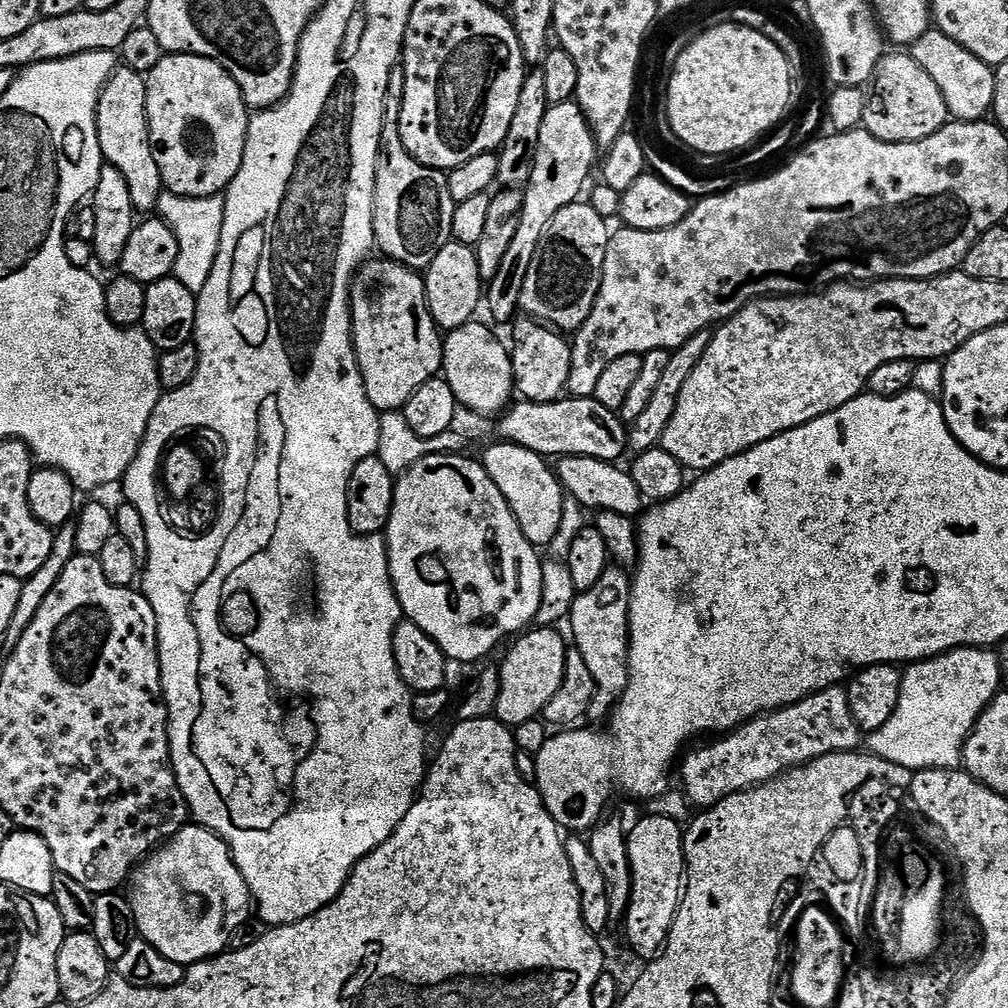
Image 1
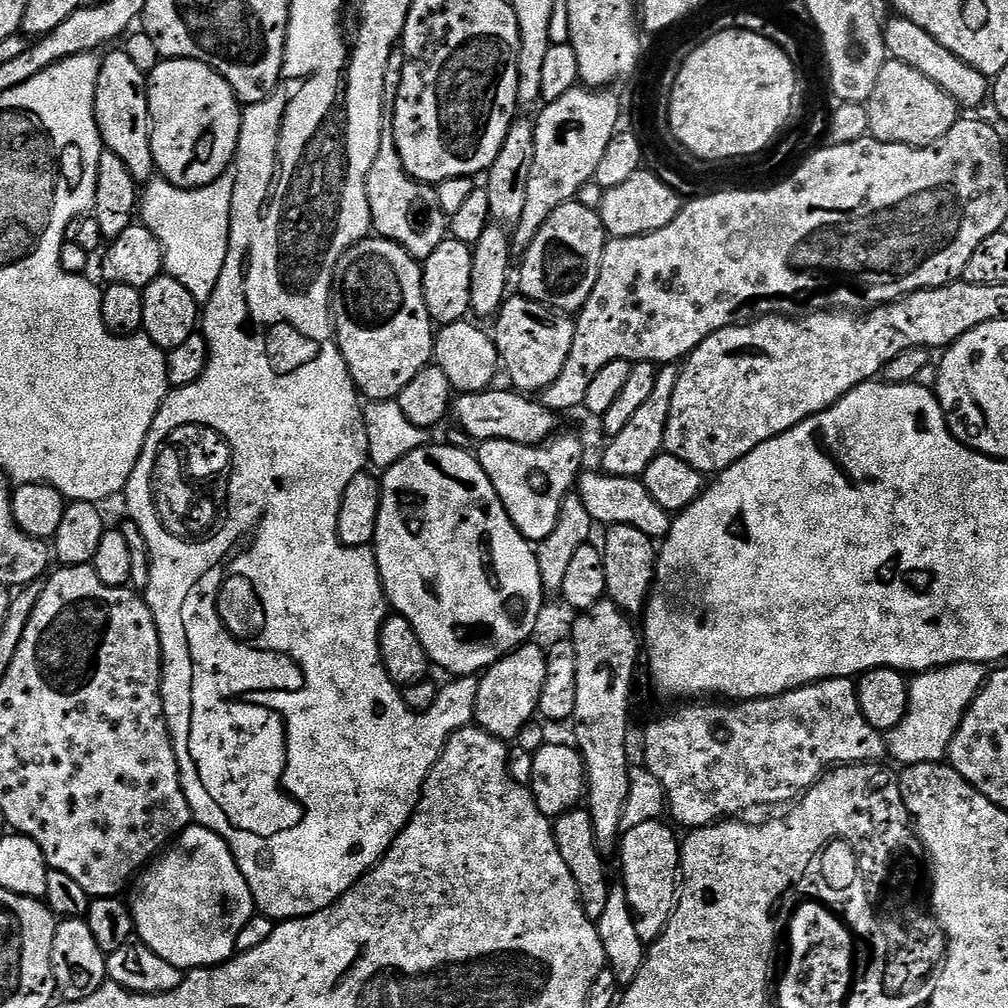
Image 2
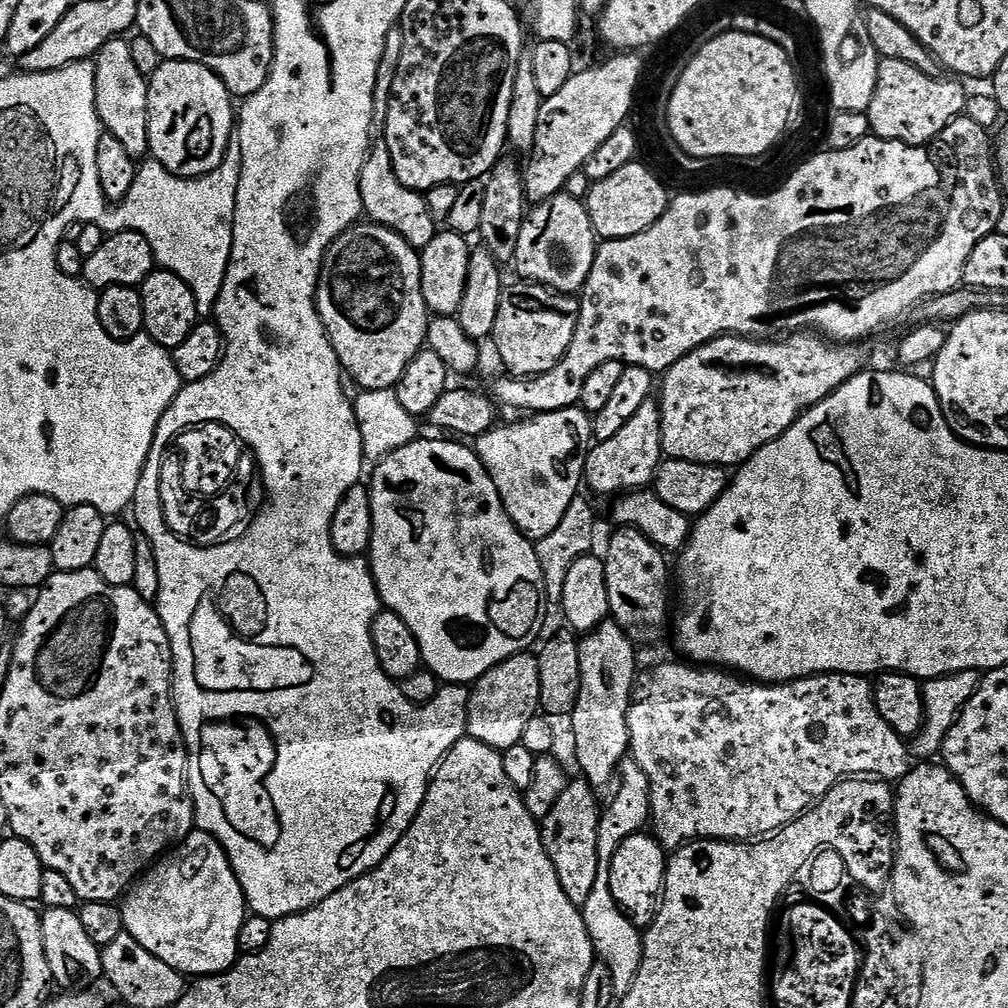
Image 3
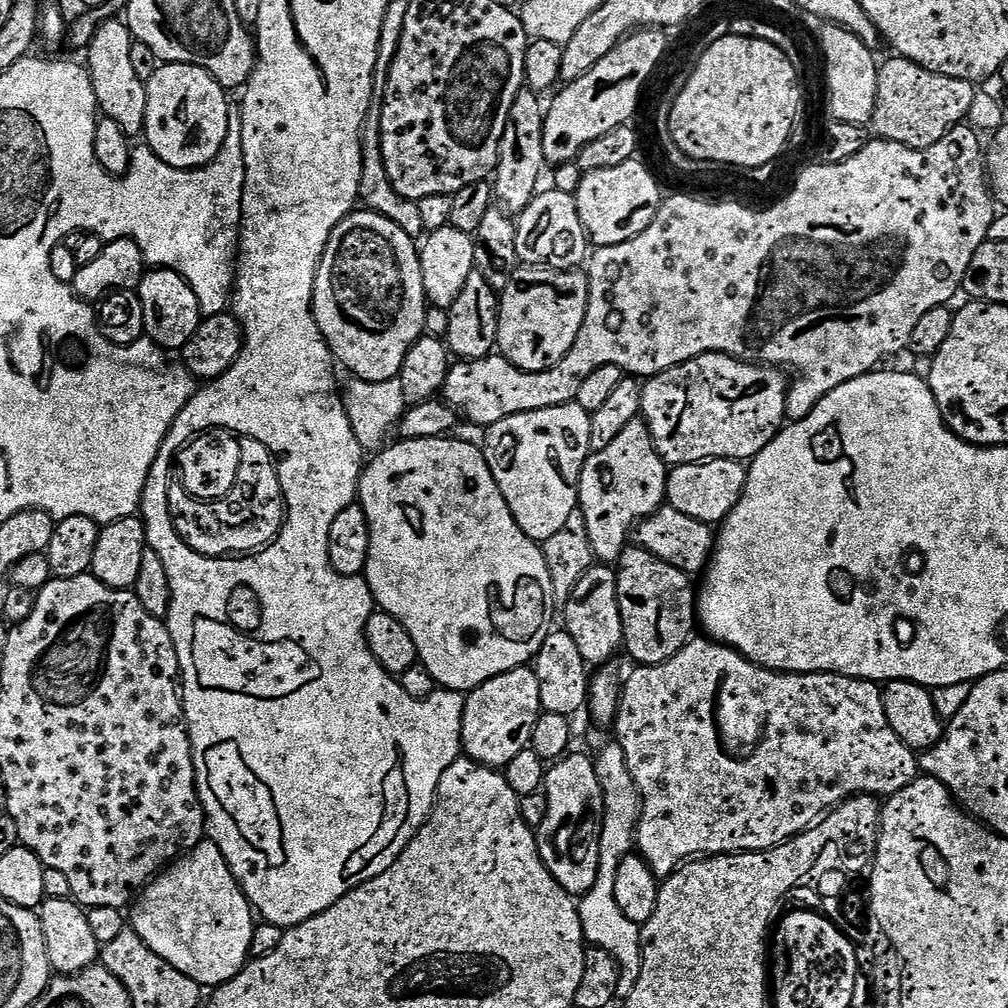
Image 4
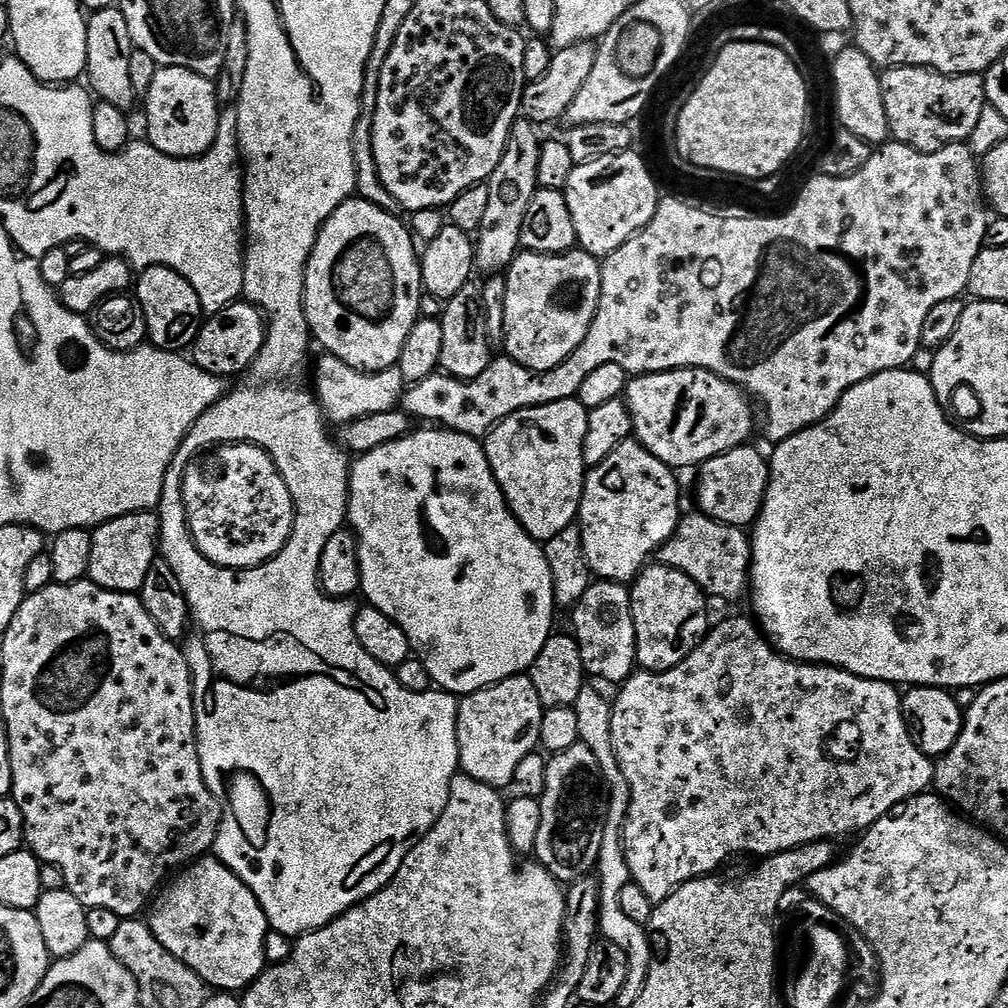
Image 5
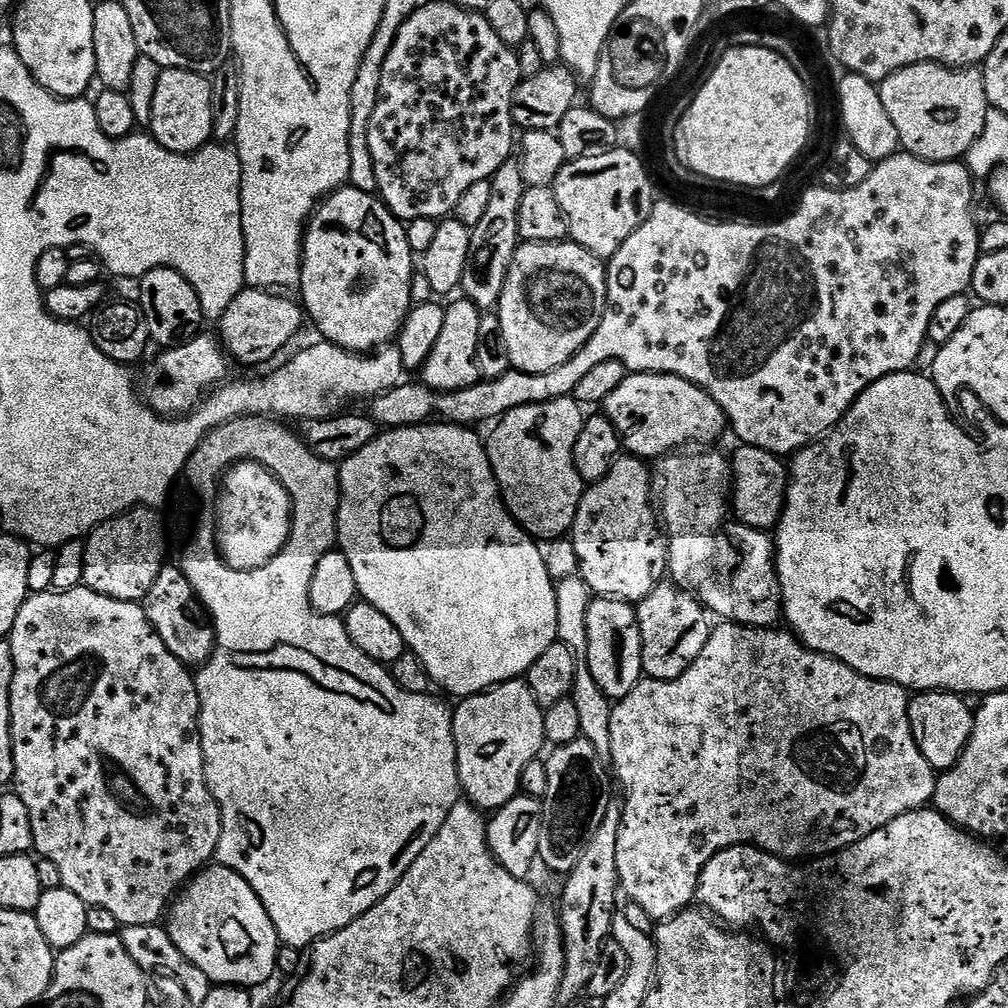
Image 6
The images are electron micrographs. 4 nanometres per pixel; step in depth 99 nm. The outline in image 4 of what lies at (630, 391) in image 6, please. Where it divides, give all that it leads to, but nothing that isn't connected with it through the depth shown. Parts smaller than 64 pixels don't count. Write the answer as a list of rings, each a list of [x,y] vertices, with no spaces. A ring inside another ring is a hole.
[[[707,352],[651,377],[643,385],[640,410],[642,419],[648,423],[656,452],[669,466],[703,460],[751,461],[785,427],[790,380],[783,375],[787,376],[776,366],[739,360],[721,352]]]

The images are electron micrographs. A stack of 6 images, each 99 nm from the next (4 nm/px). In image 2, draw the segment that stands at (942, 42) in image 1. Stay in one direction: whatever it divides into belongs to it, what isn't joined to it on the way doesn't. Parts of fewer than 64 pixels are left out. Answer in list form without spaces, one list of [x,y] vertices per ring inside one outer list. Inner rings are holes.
[[[903,18],[895,19],[889,24],[887,21],[883,25],[884,51],[891,59],[902,62],[906,66],[914,66],[914,70],[918,70],[918,74],[926,74],[926,78],[930,78],[930,82],[934,82],[934,86],[938,86],[943,92],[950,94],[950,98],[954,98],[954,102],[961,109],[979,109],[980,105],[989,99],[989,77],[974,70],[974,66],[962,62],[962,58],[950,54],[950,50],[946,50],[946,46],[942,46],[942,42],[934,42],[934,38],[930,38],[930,34],[926,34],[926,30],[922,30],[922,26],[914,26],[914,22]]]

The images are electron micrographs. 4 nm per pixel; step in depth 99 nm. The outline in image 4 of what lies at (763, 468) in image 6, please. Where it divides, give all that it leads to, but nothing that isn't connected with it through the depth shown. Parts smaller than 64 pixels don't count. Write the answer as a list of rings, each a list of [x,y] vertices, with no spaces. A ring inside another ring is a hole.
[[[703,460],[693,464],[677,464],[668,473],[666,504],[681,514],[690,514],[690,518],[698,518],[698,522],[719,526],[724,523],[730,510],[738,506],[738,498],[742,498],[747,481],[747,467],[739,460]]]

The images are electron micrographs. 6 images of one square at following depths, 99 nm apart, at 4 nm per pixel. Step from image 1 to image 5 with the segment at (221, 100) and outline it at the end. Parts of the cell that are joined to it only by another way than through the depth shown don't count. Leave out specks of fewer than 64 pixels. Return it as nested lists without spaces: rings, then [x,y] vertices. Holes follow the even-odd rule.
[[[159,67],[146,95],[148,101],[147,143],[162,154],[191,160],[209,152],[220,129],[222,104],[216,101],[216,88],[209,77],[188,68]]]

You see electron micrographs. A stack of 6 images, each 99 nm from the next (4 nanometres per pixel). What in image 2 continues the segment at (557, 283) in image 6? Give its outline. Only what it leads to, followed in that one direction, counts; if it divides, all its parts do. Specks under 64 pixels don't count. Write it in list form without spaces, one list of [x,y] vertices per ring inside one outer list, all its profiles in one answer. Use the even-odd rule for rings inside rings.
[[[512,294],[494,317],[499,363],[512,379],[511,387],[521,394],[540,394],[562,374],[566,358],[570,358],[574,346],[576,321],[567,312],[558,312],[546,304],[540,304],[528,296]]]

